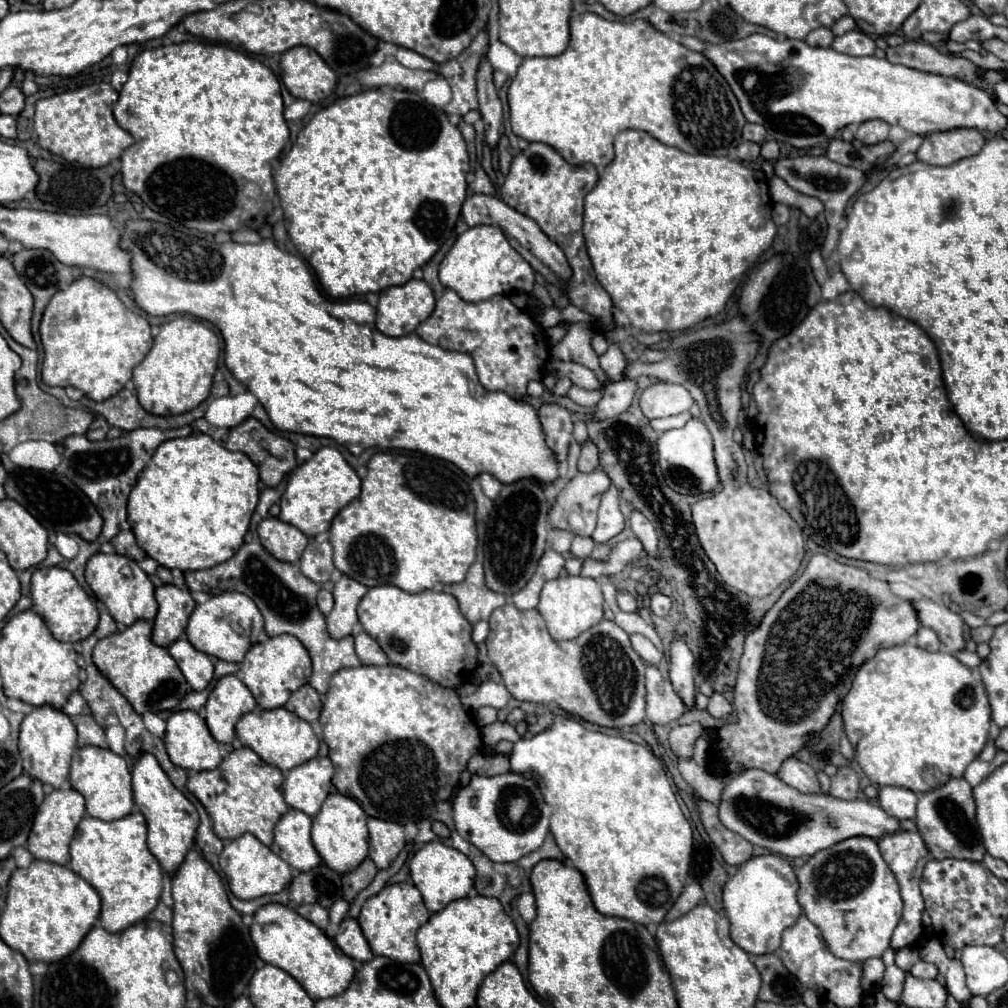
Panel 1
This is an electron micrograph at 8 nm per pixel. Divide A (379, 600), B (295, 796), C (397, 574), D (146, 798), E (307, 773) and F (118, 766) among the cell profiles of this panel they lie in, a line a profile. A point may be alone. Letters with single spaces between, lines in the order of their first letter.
A
B E
C
D
F

